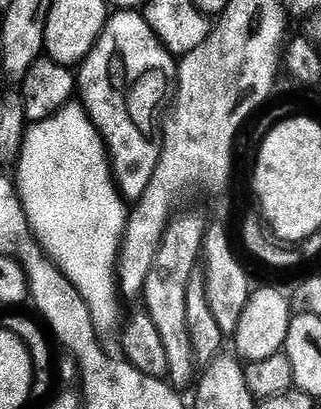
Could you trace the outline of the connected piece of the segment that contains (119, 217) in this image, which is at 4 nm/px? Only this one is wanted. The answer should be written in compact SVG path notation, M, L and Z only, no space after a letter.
M71 102L54 116L31 123L25 129L25 139L17 160L17 192L22 197L22 205L35 240L70 279L72 286L76 286L88 306L95 329L99 333L110 332L114 327L117 329L120 289L116 269L118 253L122 247L122 233L126 231L128 204L114 182L114 169L110 166L110 154L102 135L90 121L90 115L81 103Z

